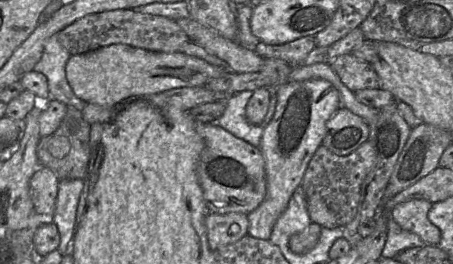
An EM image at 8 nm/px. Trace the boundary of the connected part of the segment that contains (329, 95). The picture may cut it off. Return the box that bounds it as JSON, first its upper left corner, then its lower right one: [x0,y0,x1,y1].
[247,79,341,239]

